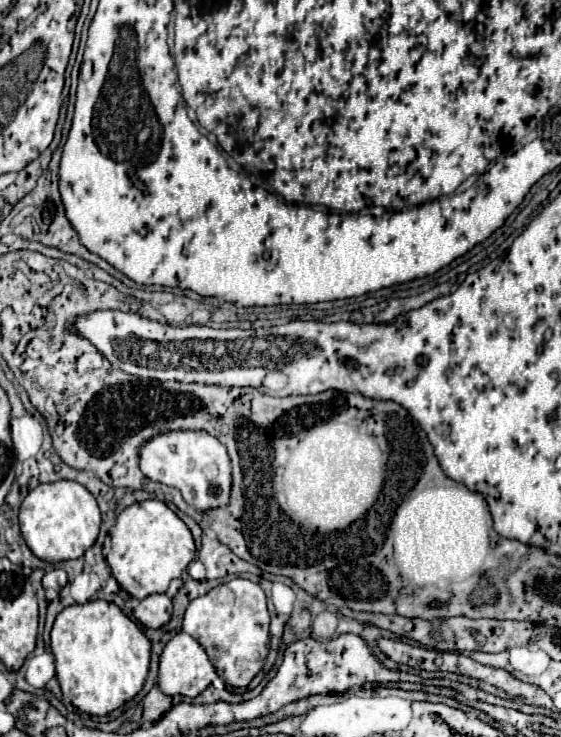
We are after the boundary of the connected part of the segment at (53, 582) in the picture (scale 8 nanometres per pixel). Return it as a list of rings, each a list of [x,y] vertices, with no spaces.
[[[50,569],[50,571],[46,571],[46,575],[42,579],[44,589],[54,589],[54,591],[60,591],[66,583],[68,583],[68,579],[66,579],[64,569]]]

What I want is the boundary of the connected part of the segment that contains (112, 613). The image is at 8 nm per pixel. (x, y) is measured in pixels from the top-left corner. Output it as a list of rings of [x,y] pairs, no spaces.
[[[92,599],[62,609],[52,627],[56,677],[64,699],[90,715],[108,715],[130,701],[144,685],[150,665],[150,641],[140,627],[110,601]]]

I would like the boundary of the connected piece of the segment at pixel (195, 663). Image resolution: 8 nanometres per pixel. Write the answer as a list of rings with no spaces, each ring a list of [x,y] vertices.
[[[180,631],[178,635],[174,635],[174,637],[164,645],[164,651],[162,651],[162,655],[160,655],[158,687],[160,687],[166,695],[196,697],[196,695],[202,693],[214,679],[216,679],[216,671],[214,671],[212,663],[208,661],[206,651],[202,649],[202,645],[200,645],[194,637],[190,637],[188,633]]]

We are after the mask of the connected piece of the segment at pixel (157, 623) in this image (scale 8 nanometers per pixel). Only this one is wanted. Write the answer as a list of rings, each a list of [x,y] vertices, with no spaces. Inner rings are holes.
[[[154,593],[144,597],[134,609],[134,617],[150,629],[158,629],[168,623],[172,615],[172,599],[166,593]]]

